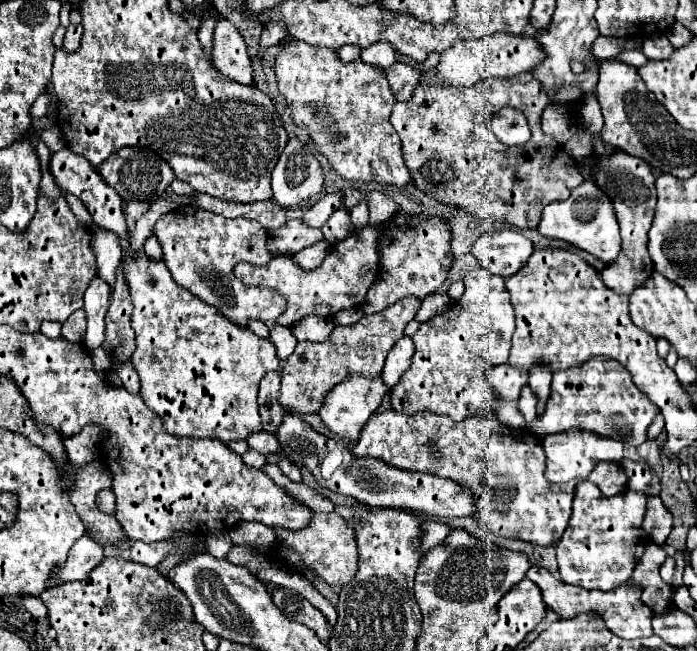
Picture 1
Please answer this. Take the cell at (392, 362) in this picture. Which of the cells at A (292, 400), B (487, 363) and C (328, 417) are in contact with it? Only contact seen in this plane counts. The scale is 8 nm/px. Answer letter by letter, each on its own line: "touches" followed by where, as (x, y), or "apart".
A: touches (388, 353)
B: touches (409, 362)
C: touches (384, 381)

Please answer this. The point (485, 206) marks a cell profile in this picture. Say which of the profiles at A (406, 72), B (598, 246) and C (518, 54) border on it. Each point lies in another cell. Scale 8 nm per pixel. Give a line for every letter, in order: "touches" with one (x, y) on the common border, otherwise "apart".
A: touches (411, 96)
B: touches (557, 200)
C: touches (485, 78)

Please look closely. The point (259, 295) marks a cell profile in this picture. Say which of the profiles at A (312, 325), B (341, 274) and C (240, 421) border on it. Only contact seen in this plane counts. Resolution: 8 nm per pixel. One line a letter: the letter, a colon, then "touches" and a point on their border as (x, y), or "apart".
A: apart
B: touches (260, 286)
C: touches (198, 297)

